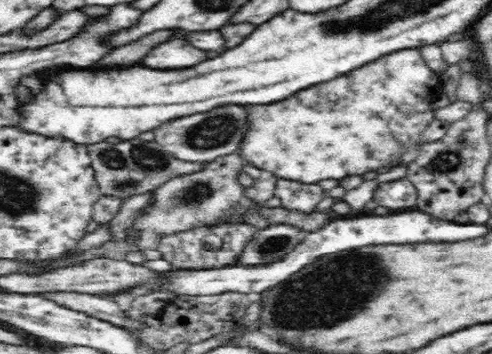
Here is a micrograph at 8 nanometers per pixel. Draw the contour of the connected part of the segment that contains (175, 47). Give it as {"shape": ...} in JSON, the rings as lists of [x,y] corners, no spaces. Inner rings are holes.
{"shape":[[[172,29],[172,37],[160,45],[156,45],[148,55],[144,55],[142,65],[154,69],[174,69],[184,65],[196,65],[196,61],[204,61],[206,51],[198,49],[189,39],[188,31]]]}

